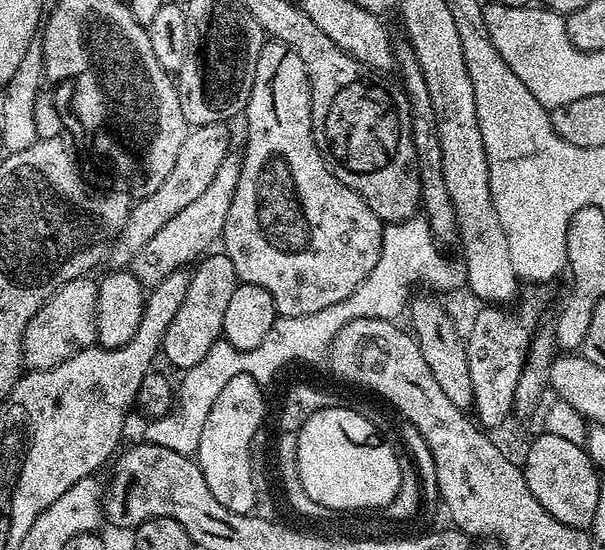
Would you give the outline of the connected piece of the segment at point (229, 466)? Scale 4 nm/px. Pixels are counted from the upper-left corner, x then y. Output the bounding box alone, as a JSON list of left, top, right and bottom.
[196,374,266,514]

